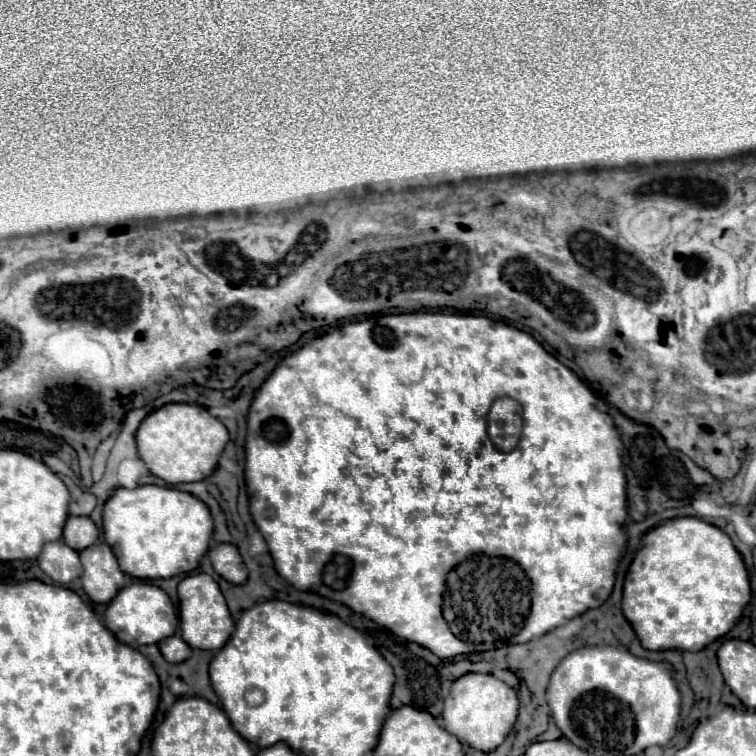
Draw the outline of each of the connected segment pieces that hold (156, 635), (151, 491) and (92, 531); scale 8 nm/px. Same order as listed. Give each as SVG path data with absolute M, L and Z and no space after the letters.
M135 582L123 588L111 600L105 612L105 626L115 634L119 642L137 648L137 646L147 646L147 644L159 644L161 640L165 640L165 636L173 636L179 626L179 616L175 612L173 602L159 586Z
M137 486L133 490L117 488L103 506L103 536L117 552L121 570L141 578L173 578L191 572L209 550L213 520L209 508L195 496L163 486Z
M69 516L63 528L63 542L69 544L73 550L81 552L97 542L97 528L91 518L87 516Z

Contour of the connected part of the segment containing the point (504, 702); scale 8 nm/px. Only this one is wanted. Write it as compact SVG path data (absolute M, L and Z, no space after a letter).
M463 674L461 678L457 678L453 682L453 688L449 692L449 696L445 698L443 702L443 728L457 736L461 740L461 744L469 744L471 748L475 750L483 750L483 752L489 752L489 750L495 750L505 738L507 734L511 732L513 724L515 724L515 718L517 718L517 710L519 710L519 700L517 700L517 694L513 688L509 688L505 682L497 680L495 676L491 674Z

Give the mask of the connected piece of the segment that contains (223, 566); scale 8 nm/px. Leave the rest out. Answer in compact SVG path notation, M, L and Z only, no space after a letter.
M213 544L209 550L209 558L217 574L233 584L243 584L247 580L247 566L233 544Z

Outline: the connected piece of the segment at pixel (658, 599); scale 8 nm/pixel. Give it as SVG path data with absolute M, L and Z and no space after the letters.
M673 518L657 524L641 538L641 548L631 562L623 584L623 614L645 650L677 648L697 652L733 630L749 598L751 586L747 570L731 538L701 518Z

